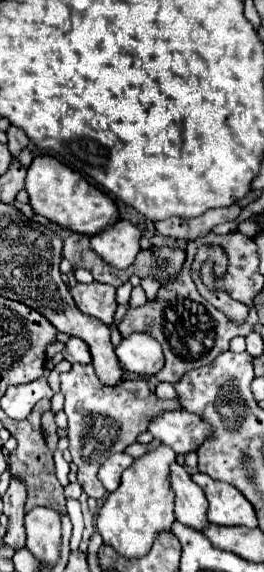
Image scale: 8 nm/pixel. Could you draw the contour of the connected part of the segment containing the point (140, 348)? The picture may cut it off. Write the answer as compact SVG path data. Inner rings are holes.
M134 332L116 346L116 356L124 370L138 376L154 376L164 366L164 354L158 340L146 332Z

